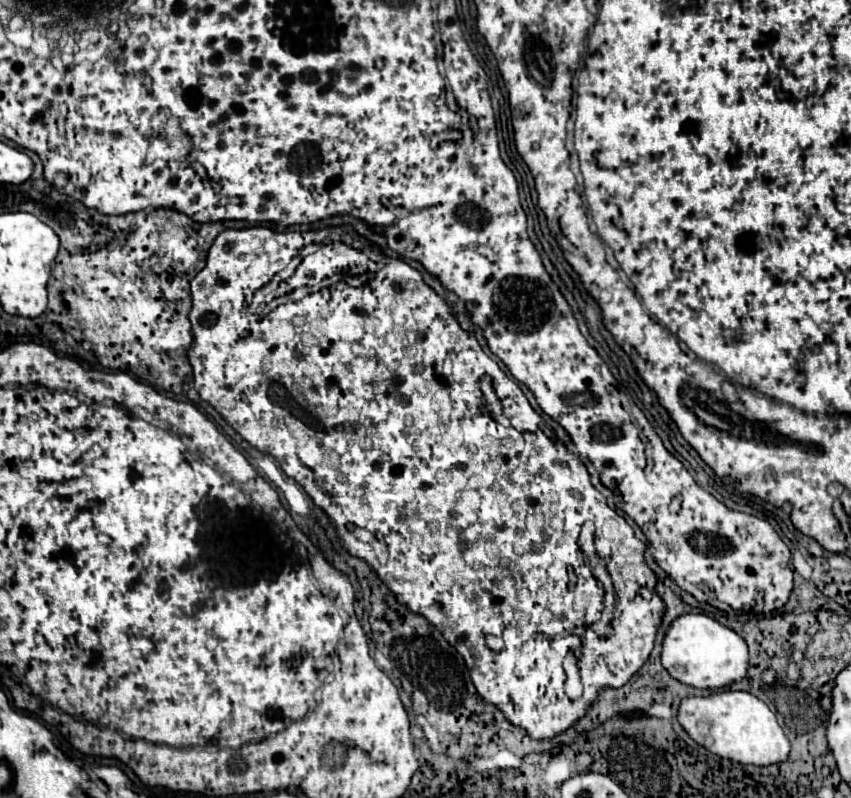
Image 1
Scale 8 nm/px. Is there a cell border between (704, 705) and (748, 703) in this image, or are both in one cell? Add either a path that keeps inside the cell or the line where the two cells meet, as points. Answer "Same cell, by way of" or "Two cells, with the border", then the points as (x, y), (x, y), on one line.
Same cell, by way of (727, 721)

